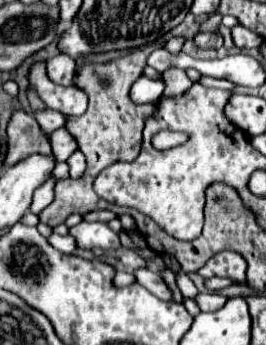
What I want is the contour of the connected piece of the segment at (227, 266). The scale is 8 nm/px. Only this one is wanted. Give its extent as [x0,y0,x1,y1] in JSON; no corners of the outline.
[198,250,248,284]

